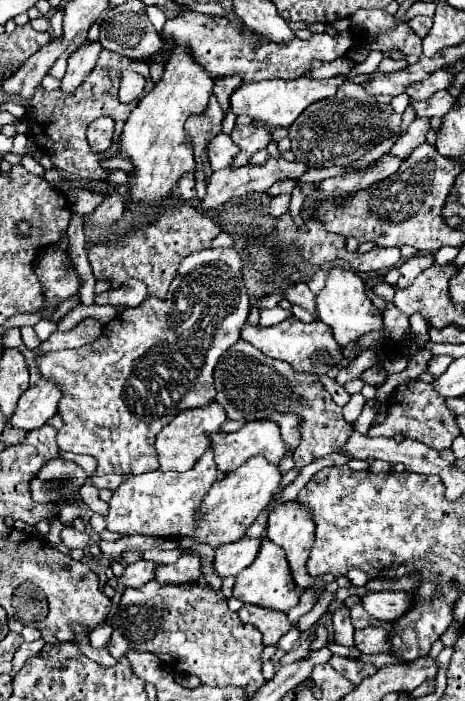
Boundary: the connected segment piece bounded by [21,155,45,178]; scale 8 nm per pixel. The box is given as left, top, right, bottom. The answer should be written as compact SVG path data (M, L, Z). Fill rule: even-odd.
M25 155L21 161L21 165L28 170L28 172L40 176L43 178L45 169L39 164L38 161L36 161L34 158L32 158L30 155Z

